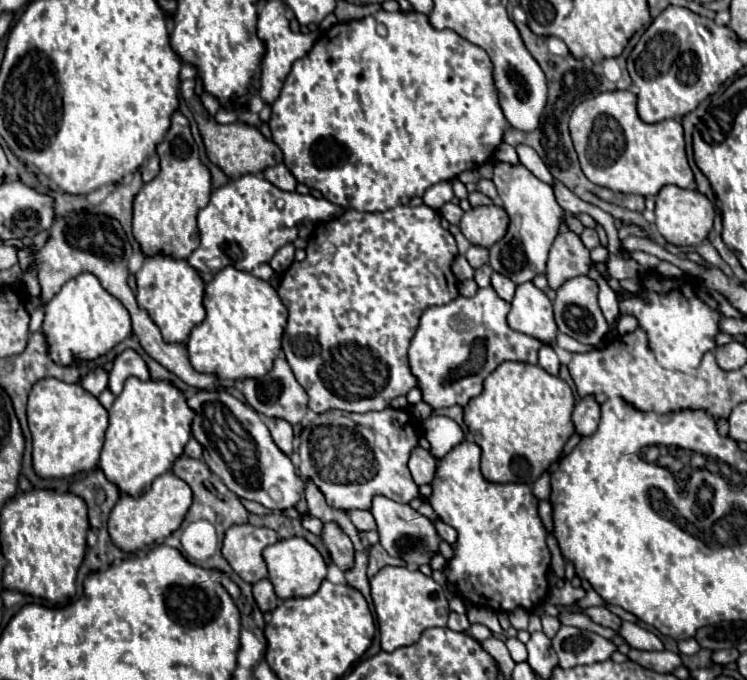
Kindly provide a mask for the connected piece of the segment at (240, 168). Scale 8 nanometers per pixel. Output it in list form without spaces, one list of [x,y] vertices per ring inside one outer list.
[[[194,79],[182,81],[180,85],[180,95],[184,97],[186,105],[190,107],[190,111],[194,111],[194,119],[198,123],[198,131],[202,135],[208,159],[218,165],[230,179],[238,179],[246,173],[262,173],[266,167],[274,167],[278,163],[282,163],[282,151],[278,149],[278,145],[274,141],[268,141],[266,137],[262,137],[262,133],[256,127],[244,125],[244,123],[230,123],[230,125],[220,125],[216,123],[206,109],[202,107],[200,99],[194,93]]]

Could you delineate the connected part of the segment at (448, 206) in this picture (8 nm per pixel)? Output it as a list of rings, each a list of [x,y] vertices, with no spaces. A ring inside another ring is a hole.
[[[444,203],[444,205],[440,207],[440,215],[442,215],[442,217],[446,217],[446,219],[448,219],[448,223],[458,225],[458,223],[460,223],[460,219],[462,219],[462,215],[464,215],[464,211],[462,211],[462,209],[460,209],[460,205],[456,205],[456,203]]]

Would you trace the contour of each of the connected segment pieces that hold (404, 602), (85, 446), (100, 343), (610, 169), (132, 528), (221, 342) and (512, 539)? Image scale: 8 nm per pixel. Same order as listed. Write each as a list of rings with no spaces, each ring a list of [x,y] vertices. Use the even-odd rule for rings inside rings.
[[[382,567],[370,579],[370,593],[384,651],[394,651],[402,645],[416,643],[424,629],[444,627],[448,621],[450,609],[442,585],[436,583],[432,577],[426,577],[418,569]]]
[[[40,379],[28,397],[28,429],[32,433],[32,467],[42,479],[62,479],[98,467],[108,413],[100,401],[78,383]]]
[[[82,273],[70,279],[60,293],[44,305],[42,333],[48,347],[48,357],[58,365],[72,365],[74,361],[94,361],[100,355],[112,351],[120,341],[130,337],[130,315],[118,299],[114,299],[90,273]]]
[[[608,91],[608,93],[600,93],[592,99],[582,101],[572,111],[570,135],[572,135],[574,149],[578,153],[578,161],[580,161],[584,175],[600,187],[646,197],[646,195],[656,195],[664,185],[670,185],[670,183],[684,187],[684,189],[694,185],[694,173],[686,159],[684,129],[680,121],[666,119],[656,125],[644,123],[636,113],[636,95],[632,91]]]
[[[172,471],[166,475],[160,475],[142,497],[134,499],[130,495],[122,495],[118,499],[114,511],[110,513],[110,523],[108,523],[110,539],[120,551],[126,551],[126,553],[138,551],[144,545],[150,545],[154,541],[162,541],[182,525],[190,505],[192,505],[190,487],[182,479],[178,479]]]
[[[226,267],[214,275],[214,279],[206,285],[208,287],[208,299],[204,293],[204,307],[206,307],[206,319],[192,329],[190,339],[186,343],[188,349],[188,359],[192,367],[200,373],[212,373],[218,379],[260,379],[264,377],[270,369],[274,359],[280,355],[280,339],[286,327],[286,305],[280,301],[278,293],[268,281],[262,281],[254,277],[252,273],[238,271],[234,267]]]
[[[464,439],[464,441],[458,443],[456,447],[452,447],[452,451],[442,457],[442,461],[440,461],[440,465],[438,465],[436,479],[434,479],[434,483],[432,483],[432,489],[434,489],[434,493],[432,493],[432,497],[430,497],[430,505],[434,507],[434,511],[440,515],[440,519],[442,519],[444,523],[452,525],[452,527],[458,531],[458,541],[456,541],[456,545],[454,545],[454,553],[456,553],[456,555],[454,555],[452,561],[448,561],[448,567],[444,569],[446,579],[456,587],[456,595],[462,597],[468,605],[474,605],[474,607],[488,607],[488,609],[492,609],[492,611],[496,611],[496,613],[502,613],[502,611],[508,613],[508,611],[512,611],[512,609],[516,609],[516,607],[524,607],[524,609],[530,611],[530,609],[534,609],[540,601],[544,601],[544,597],[548,595],[546,571],[548,571],[548,567],[550,567],[550,551],[548,551],[548,545],[546,545],[548,533],[546,533],[546,529],[544,529],[544,525],[542,525],[542,521],[540,521],[540,517],[538,517],[538,499],[532,495],[532,489],[530,489],[528,485],[524,485],[524,483],[506,483],[506,485],[502,485],[502,483],[490,483],[490,481],[486,481],[486,479],[480,475],[480,447],[478,447],[474,441],[468,441],[468,439]]]

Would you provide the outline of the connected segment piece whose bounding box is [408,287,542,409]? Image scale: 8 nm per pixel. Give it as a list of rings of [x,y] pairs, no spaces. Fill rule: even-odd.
[[[492,287],[478,289],[474,297],[458,297],[446,305],[430,307],[420,319],[418,331],[410,343],[408,357],[424,401],[434,409],[466,405],[482,393],[484,379],[502,361],[536,363],[542,343],[530,335],[510,329],[506,315],[510,303],[500,299]],[[478,367],[478,371],[476,371]]]

